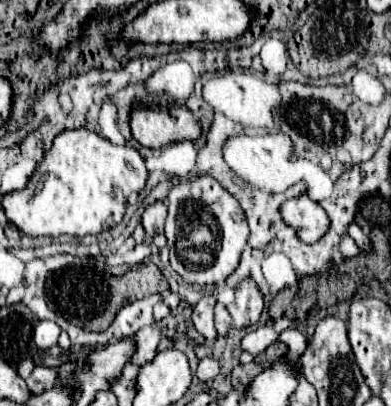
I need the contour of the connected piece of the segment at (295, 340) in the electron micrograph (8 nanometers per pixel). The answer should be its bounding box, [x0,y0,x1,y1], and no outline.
[279,329,305,361]

